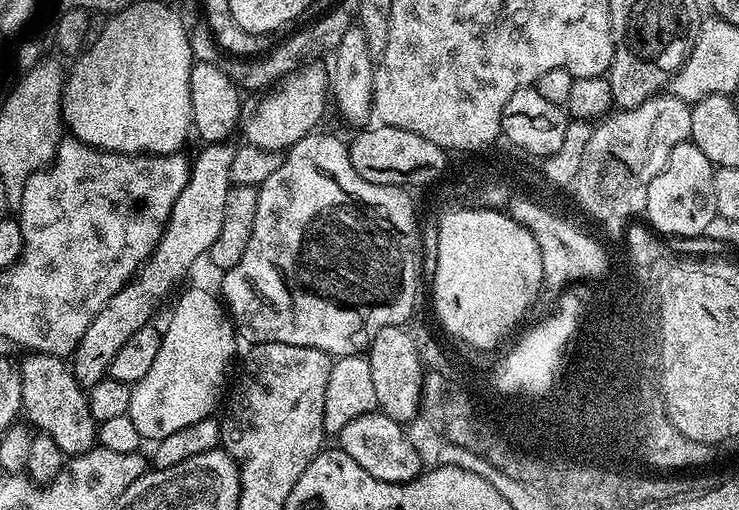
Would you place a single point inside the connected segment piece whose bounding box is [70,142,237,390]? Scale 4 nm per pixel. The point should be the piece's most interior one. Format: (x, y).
(198, 214)

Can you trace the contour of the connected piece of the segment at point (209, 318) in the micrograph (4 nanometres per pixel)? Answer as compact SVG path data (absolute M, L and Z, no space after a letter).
M187 288L179 293L180 301L177 302L176 309L168 320L168 329L163 329L154 366L150 366L146 378L131 385L128 417L134 422L134 430L138 430L138 434L145 441L159 442L162 438L174 435L178 430L209 419L215 413L212 411L216 407L217 409L221 407L222 397L225 395L224 383L228 380L228 371L231 370L232 359L236 356L235 330L237 329L225 305L215 295L212 297L204 288Z

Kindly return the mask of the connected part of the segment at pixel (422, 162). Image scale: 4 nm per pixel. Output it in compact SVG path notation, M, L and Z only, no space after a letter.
M389 124L375 127L357 131L360 133L348 144L350 162L354 162L354 170L358 170L358 174L362 174L366 182L413 190L412 188L420 188L423 184L435 185L441 179L439 176L447 170L448 160L444 157L447 156L445 149L439 144L405 128L392 128Z

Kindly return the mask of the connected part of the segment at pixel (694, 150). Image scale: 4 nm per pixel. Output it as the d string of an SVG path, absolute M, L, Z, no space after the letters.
M691 139L683 140L674 150L670 150L670 158L666 158L666 166L650 182L650 190L646 190L646 206L643 215L648 216L647 223L661 237L703 237L712 220L717 219L714 202L714 166L702 150L693 144Z

